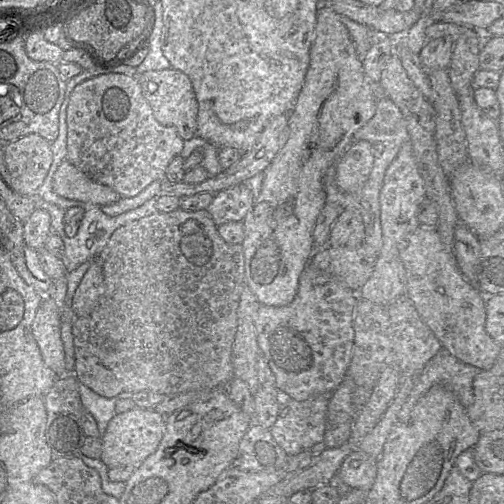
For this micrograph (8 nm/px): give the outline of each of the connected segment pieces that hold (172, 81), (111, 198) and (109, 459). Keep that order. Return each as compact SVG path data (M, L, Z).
M171 67L146 71L138 74L138 82L158 122L176 127L186 141L197 135L198 102L192 83L184 72Z
M67 159L61 162L55 172L52 189L63 198L101 207L115 203L121 198L112 188L94 181Z
M139 407L118 414L102 435L104 448L101 459L111 468L123 464L141 465L159 448L166 431L169 431L171 415L157 407Z

